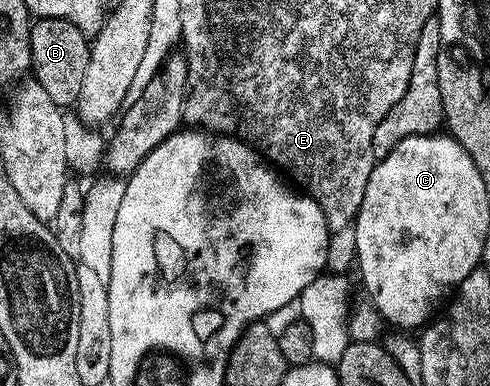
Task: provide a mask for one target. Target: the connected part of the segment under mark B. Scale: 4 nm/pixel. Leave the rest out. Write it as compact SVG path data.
M39 17L32 22L30 74L41 85L41 89L45 89L49 101L56 103L60 109L71 109L78 103L85 69L89 64L90 49L88 36L83 35L77 25L69 21Z

